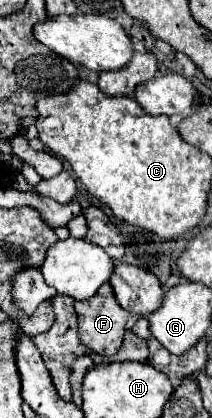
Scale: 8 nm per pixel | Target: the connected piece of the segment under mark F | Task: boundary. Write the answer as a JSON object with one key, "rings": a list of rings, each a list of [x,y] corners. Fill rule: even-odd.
{"rings":[[[100,286],[88,302],[76,302],[74,308],[78,314],[80,342],[88,346],[88,352],[112,358],[122,344],[124,324],[128,320],[128,310],[116,302],[112,286]]]}

